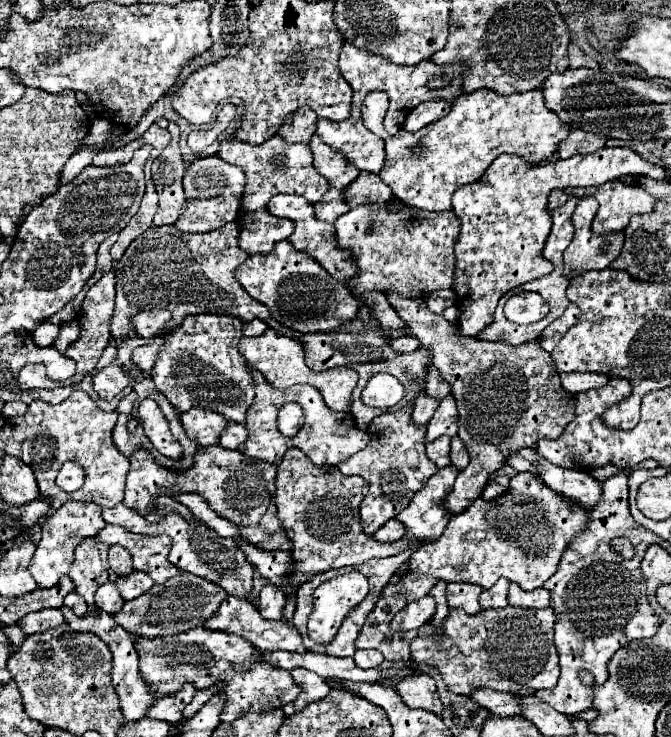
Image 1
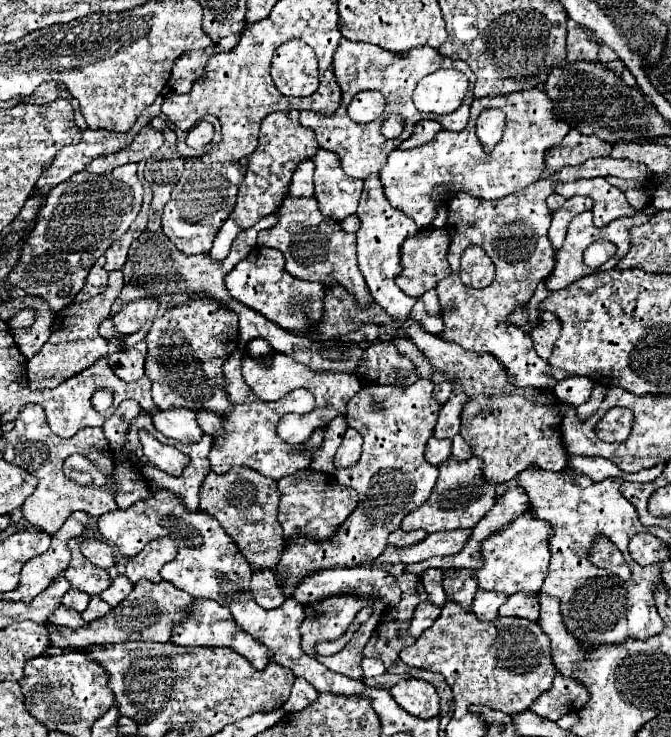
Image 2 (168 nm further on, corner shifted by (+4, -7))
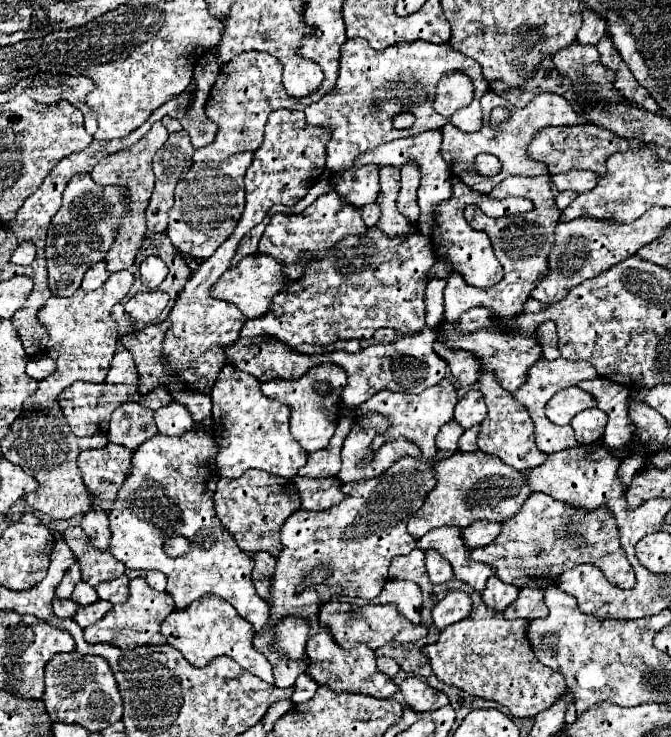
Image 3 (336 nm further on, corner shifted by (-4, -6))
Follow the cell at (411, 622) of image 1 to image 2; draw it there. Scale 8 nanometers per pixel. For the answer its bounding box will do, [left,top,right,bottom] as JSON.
[408,602,440,638]

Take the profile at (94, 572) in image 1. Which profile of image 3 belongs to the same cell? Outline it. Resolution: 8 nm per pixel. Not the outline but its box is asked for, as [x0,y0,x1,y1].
[62,527,126,587]

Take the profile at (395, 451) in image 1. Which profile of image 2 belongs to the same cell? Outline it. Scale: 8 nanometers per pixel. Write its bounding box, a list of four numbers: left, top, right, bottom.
[276,378,440,586]

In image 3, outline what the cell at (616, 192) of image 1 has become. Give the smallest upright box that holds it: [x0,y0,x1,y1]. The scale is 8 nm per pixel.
[552,171,598,193]

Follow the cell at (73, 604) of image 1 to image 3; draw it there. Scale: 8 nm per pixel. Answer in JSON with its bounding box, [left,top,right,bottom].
[72,581,98,605]

